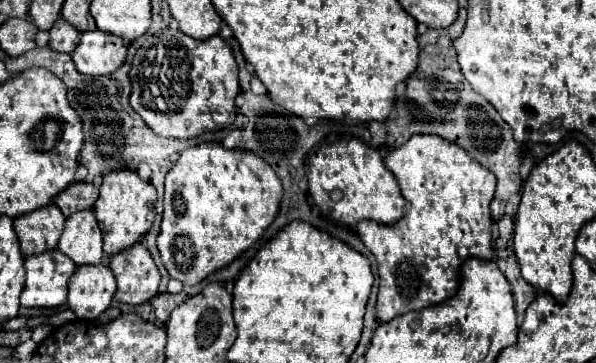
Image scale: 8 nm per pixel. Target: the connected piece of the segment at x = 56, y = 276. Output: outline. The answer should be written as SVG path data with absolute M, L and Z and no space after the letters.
M58 248L28 256L24 260L26 284L20 294L20 304L28 308L54 308L66 302L68 278L76 264Z

